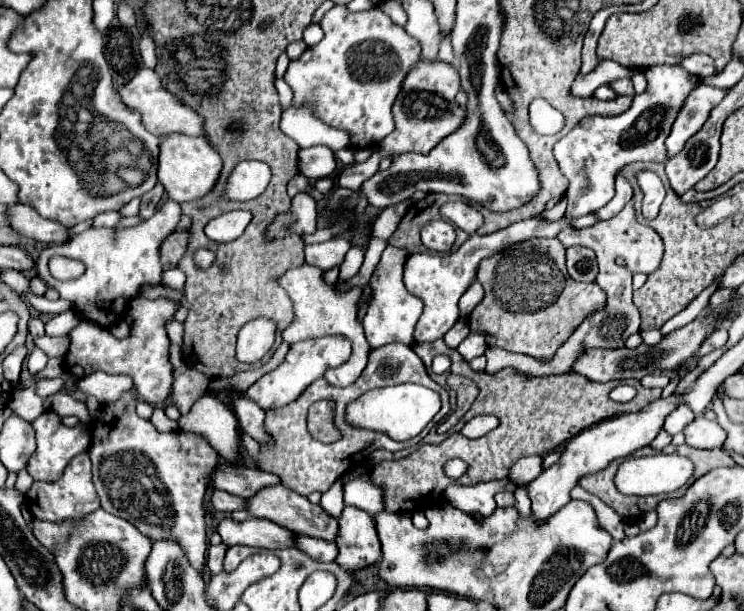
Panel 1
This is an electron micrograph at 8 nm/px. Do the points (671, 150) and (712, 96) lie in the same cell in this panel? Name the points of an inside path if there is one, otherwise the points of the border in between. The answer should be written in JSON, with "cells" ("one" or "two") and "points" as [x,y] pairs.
{"cells":"one","points":[[688,133],[703,101]]}

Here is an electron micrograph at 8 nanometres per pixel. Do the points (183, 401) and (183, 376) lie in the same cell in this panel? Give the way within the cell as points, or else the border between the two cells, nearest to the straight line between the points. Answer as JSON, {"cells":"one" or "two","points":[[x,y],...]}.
{"cells":"one","points":[[179,389]]}

